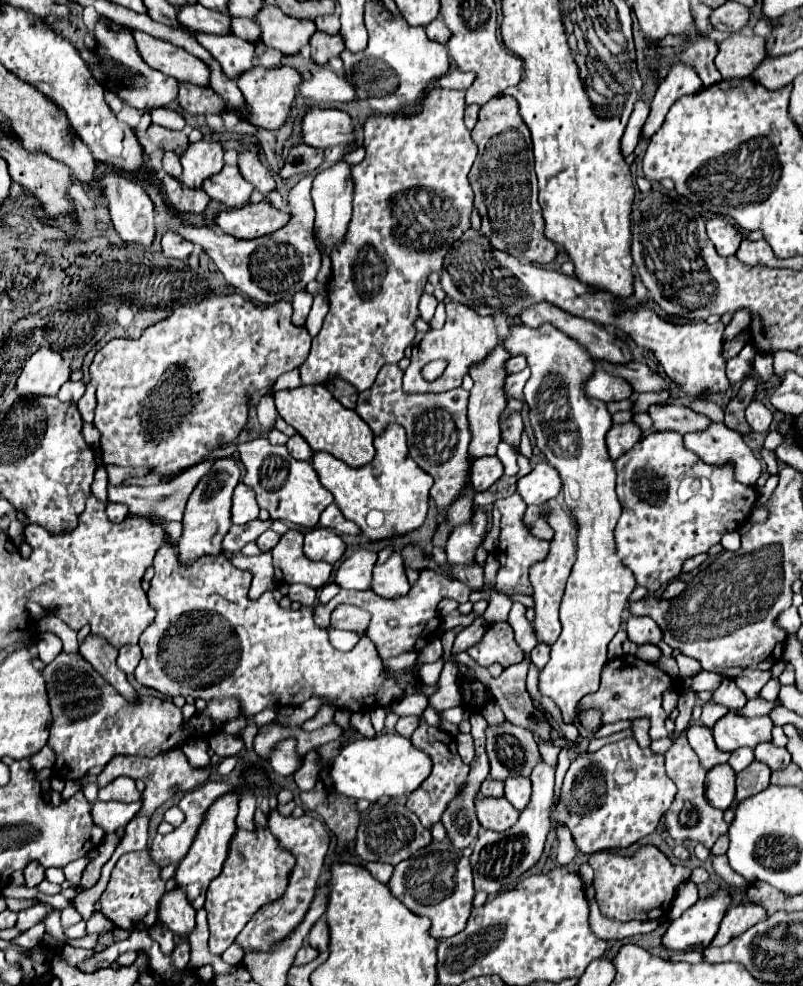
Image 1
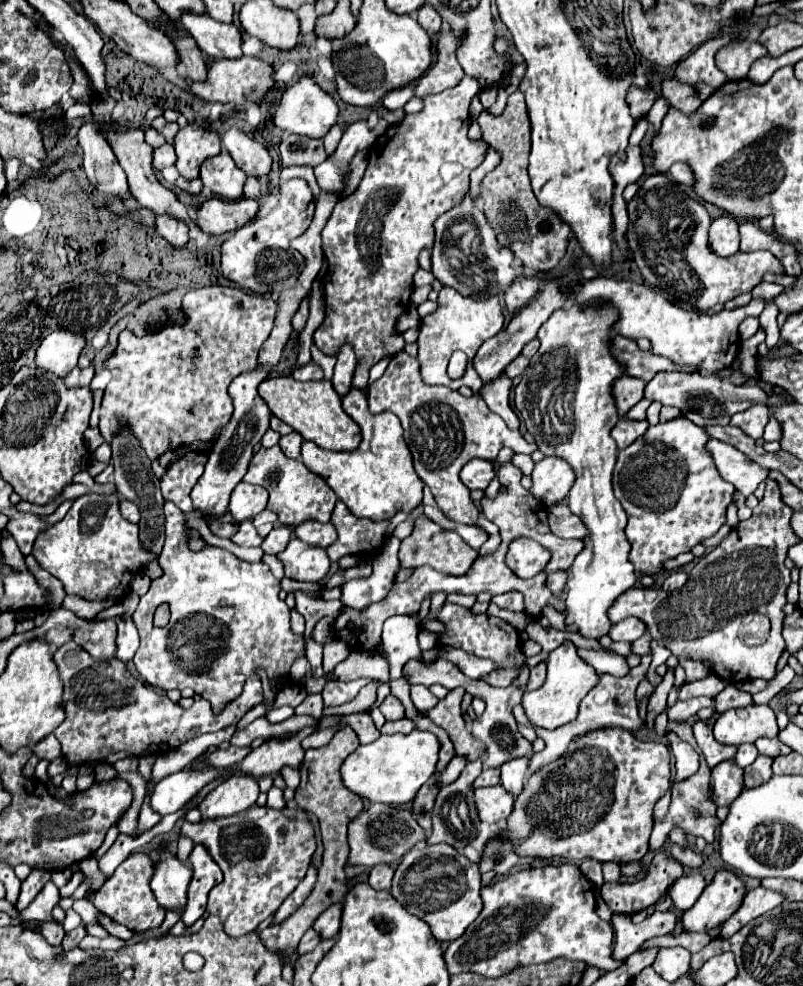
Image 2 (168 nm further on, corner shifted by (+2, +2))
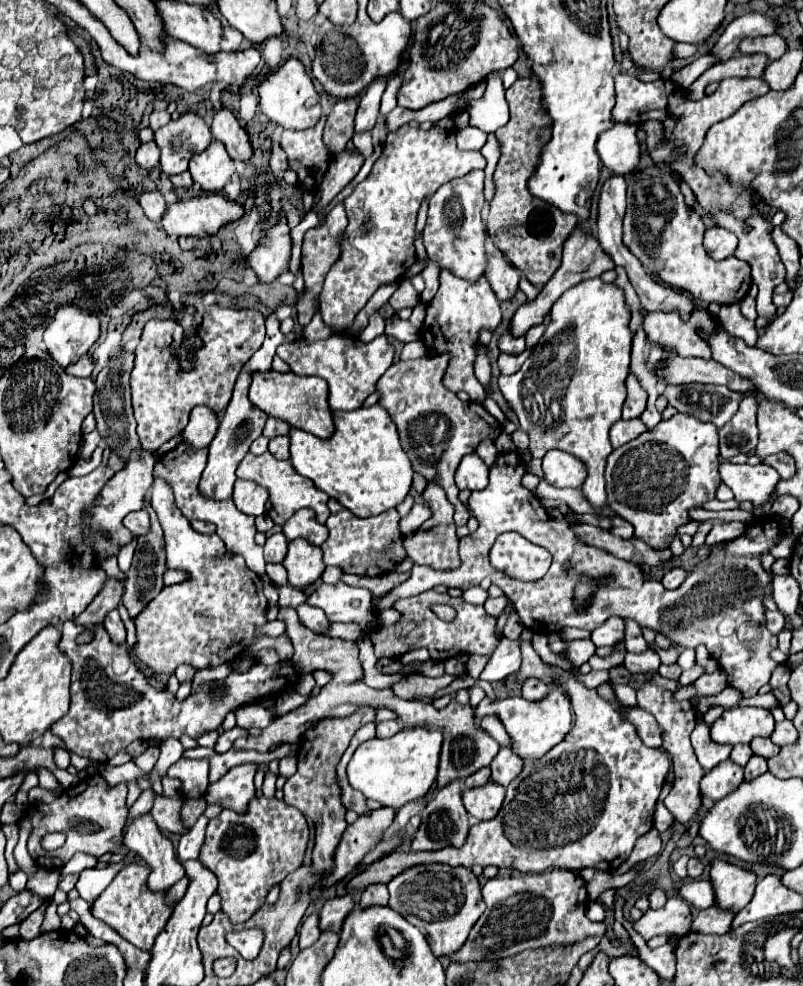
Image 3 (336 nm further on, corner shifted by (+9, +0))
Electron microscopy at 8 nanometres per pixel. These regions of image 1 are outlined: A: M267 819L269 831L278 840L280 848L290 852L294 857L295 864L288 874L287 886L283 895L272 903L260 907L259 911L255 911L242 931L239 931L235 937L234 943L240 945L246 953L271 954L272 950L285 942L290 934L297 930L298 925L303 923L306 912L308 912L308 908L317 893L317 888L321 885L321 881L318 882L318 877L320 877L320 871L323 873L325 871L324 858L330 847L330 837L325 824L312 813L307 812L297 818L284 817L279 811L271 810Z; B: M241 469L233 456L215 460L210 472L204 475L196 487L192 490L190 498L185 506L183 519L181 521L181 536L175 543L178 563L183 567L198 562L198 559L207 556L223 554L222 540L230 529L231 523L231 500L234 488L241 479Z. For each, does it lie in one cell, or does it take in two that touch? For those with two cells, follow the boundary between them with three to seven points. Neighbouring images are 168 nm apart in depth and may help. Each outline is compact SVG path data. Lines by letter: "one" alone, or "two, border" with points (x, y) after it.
A: one
B: one

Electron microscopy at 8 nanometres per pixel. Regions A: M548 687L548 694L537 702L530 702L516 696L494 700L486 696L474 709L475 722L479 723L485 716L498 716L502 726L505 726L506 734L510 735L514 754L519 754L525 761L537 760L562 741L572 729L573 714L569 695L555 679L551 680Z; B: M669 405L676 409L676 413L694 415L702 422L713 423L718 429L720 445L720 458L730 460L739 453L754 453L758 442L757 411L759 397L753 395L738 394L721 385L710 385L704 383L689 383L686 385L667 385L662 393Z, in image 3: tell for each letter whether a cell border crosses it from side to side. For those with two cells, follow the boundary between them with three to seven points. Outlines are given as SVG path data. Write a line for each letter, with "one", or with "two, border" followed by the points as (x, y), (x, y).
A: one
B: two, border (743, 396), (731, 418), (718, 430)

